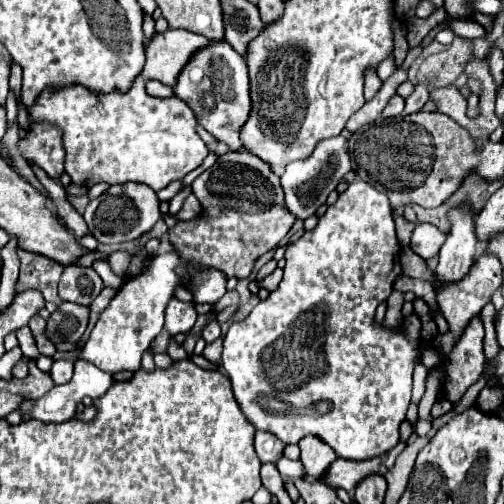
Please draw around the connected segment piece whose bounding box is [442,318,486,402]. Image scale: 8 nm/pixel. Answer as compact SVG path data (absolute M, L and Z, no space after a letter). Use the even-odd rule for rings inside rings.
M474 318L452 352L446 356L446 382L444 382L444 398L450 402L458 402L464 392L482 376L486 358L482 352L484 326L480 318Z

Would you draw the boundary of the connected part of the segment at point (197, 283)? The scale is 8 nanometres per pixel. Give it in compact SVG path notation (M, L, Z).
M192 270L192 294L196 302L216 304L226 294L226 278L218 270Z

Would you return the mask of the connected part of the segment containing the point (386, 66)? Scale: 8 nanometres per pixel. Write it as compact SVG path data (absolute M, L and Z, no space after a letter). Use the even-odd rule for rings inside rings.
M390 54L388 58L384 58L384 60L378 64L378 78L380 78L380 80L386 80L386 78L394 72L394 68L396 68L396 64L394 64L394 56Z

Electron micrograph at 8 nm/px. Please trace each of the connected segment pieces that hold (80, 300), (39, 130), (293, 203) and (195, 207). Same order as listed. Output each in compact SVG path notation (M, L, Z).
M64 268L58 284L58 296L64 302L74 302L80 306L90 306L100 290L102 280L92 268Z
M32 120L26 136L18 140L18 150L24 160L42 168L50 178L58 180L62 176L66 152L58 126Z
M334 136L330 140L320 142L320 146L316 146L316 150L310 158L290 162L284 170L284 174L280 176L286 210L294 218L306 220L326 202L328 194L336 188L336 184L342 180L342 176L346 172L350 172L350 154L346 150L346 138L344 136Z
M186 196L180 212L176 214L178 220L192 220L200 214L200 202L196 200L196 196Z

